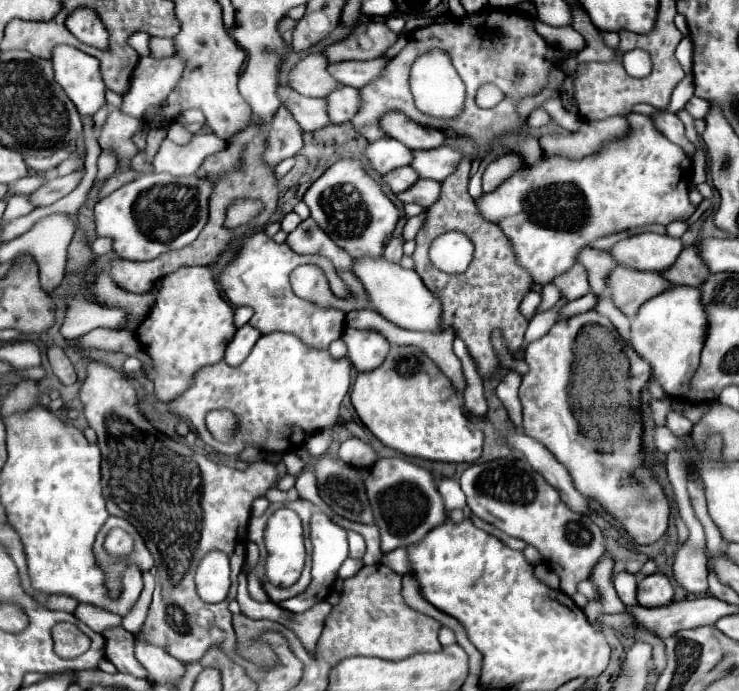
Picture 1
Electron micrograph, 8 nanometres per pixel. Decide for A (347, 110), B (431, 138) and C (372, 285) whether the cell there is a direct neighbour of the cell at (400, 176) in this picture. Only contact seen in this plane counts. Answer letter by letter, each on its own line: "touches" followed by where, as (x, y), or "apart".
A: apart
B: apart
C: apart

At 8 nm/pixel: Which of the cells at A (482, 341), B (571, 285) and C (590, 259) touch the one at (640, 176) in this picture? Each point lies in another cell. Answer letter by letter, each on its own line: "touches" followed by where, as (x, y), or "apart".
A: touches (508, 239)
B: touches (564, 272)
C: touches (581, 251)

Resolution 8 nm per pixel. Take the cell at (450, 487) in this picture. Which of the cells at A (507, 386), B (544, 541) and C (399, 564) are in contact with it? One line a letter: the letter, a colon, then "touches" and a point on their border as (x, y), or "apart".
A: apart
B: touches (462, 490)
C: apart

